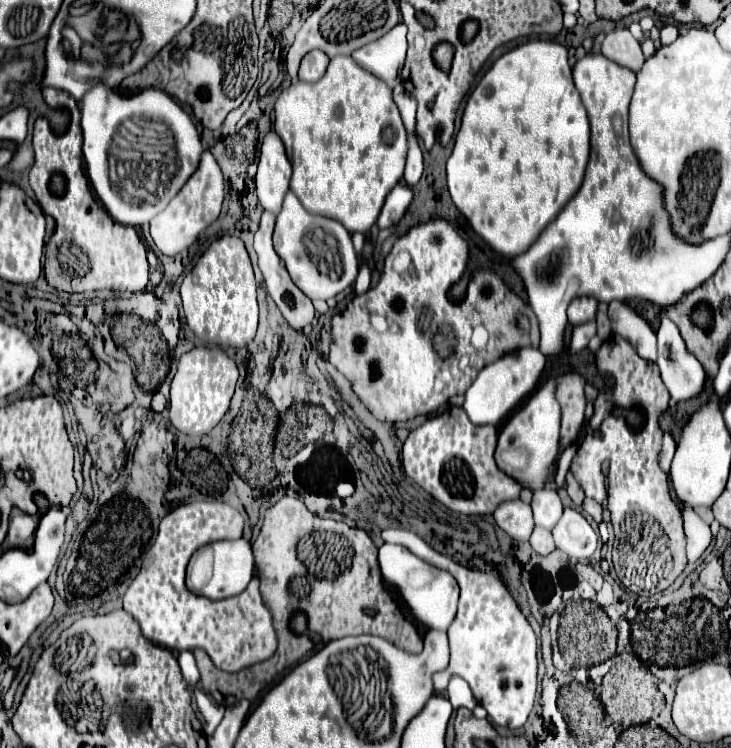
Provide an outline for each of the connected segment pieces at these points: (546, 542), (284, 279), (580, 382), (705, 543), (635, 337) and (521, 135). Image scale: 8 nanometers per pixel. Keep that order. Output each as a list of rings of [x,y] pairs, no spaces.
[[[535,527],[533,535],[531,535],[531,547],[539,553],[539,555],[549,555],[555,549],[551,531],[543,529],[543,527]]]
[[[265,211],[263,217],[261,217],[261,225],[259,225],[257,233],[255,233],[255,243],[253,243],[253,247],[255,247],[257,255],[259,255],[259,267],[261,267],[261,273],[263,273],[263,277],[265,277],[269,295],[273,297],[273,301],[277,303],[277,307],[281,309],[285,321],[287,321],[293,329],[301,331],[303,327],[307,327],[307,325],[313,321],[313,317],[315,317],[315,307],[313,307],[313,303],[311,303],[311,299],[291,281],[291,277],[289,277],[283,261],[281,261],[279,255],[275,253],[275,249],[273,249],[273,245],[271,245],[273,225],[275,225],[275,215],[269,213],[269,211]]]
[[[565,373],[557,377],[557,391],[555,397],[561,405],[561,443],[559,449],[565,449],[577,439],[577,433],[583,427],[583,413],[585,413],[585,385],[587,381],[579,373]]]
[[[683,503],[681,513],[685,521],[685,535],[687,535],[687,557],[691,563],[695,563],[709,547],[711,531],[709,531],[709,525],[687,503]]]
[[[611,301],[609,319],[613,325],[613,333],[625,337],[641,355],[641,359],[657,363],[657,335],[641,315],[637,315],[623,301]]]
[[[529,41],[525,45],[515,47],[513,51],[501,55],[493,67],[483,75],[483,79],[477,83],[477,87],[473,89],[473,93],[467,99],[467,107],[463,111],[463,119],[461,119],[461,129],[457,133],[457,141],[455,141],[455,149],[447,161],[447,185],[449,185],[449,193],[453,197],[453,203],[457,205],[457,209],[467,217],[469,225],[473,227],[473,231],[485,241],[489,243],[497,253],[505,255],[505,257],[515,257],[525,253],[535,239],[539,237],[539,233],[559,215],[559,211],[567,205],[567,201],[579,191],[581,183],[583,183],[583,175],[585,175],[585,165],[589,159],[589,120],[585,107],[579,99],[579,93],[573,85],[571,79],[571,71],[569,71],[569,61],[567,61],[567,49],[555,41]]]

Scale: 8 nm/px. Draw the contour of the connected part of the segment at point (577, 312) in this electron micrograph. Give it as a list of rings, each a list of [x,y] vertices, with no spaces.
[[[579,297],[573,299],[573,303],[567,309],[567,317],[571,325],[581,325],[587,321],[593,321],[597,313],[597,299],[593,297]]]

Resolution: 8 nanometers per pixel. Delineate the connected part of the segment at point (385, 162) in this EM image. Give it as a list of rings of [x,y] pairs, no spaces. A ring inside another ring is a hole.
[[[333,57],[329,67],[327,67],[327,73],[317,81],[317,83],[305,83],[305,81],[299,81],[295,85],[291,85],[289,89],[283,89],[277,103],[275,103],[275,131],[279,133],[279,137],[283,139],[285,143],[285,149],[287,149],[287,157],[293,165],[293,179],[291,179],[291,191],[297,195],[297,199],[303,203],[303,207],[313,213],[313,215],[325,215],[325,217],[331,217],[331,219],[337,219],[339,223],[345,225],[345,229],[349,233],[369,233],[371,227],[375,225],[379,213],[381,213],[381,207],[383,207],[383,201],[387,197],[387,193],[399,183],[399,179],[403,177],[403,169],[405,169],[405,155],[407,155],[407,133],[405,133],[405,127],[403,127],[403,121],[399,117],[399,111],[397,111],[397,105],[393,103],[393,97],[391,97],[391,89],[381,83],[381,79],[377,79],[375,75],[369,75],[369,71],[365,71],[363,67],[357,67],[357,63],[353,63],[351,57]],[[335,107],[341,107],[343,113],[341,115],[335,115]]]

